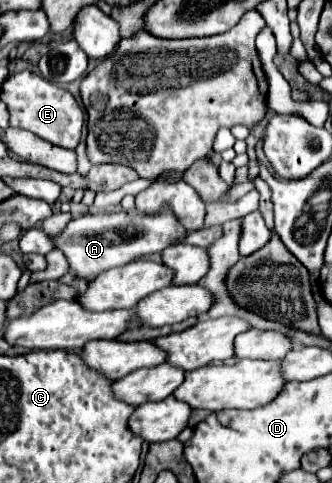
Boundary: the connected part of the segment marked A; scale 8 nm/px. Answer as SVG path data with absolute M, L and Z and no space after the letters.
M134 208L130 212L120 210L120 212L86 214L72 218L64 228L64 232L58 238L54 238L54 244L66 254L72 274L76 274L78 278L94 280L94 276L98 276L108 268L124 266L140 256L158 254L164 248L168 248L174 240L184 236L186 230L176 222L174 214L168 208L164 208L154 216L142 216Z

